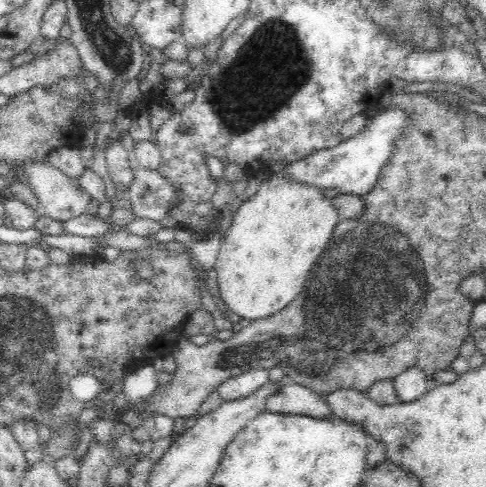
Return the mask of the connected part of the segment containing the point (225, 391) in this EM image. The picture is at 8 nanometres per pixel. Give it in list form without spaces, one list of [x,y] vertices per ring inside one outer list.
[[[253,368],[222,381],[217,391],[225,401],[236,400],[251,395],[262,387],[264,383],[267,383],[268,380],[268,369]]]

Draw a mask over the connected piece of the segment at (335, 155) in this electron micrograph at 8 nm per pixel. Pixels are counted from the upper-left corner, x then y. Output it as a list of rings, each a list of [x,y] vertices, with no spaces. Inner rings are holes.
[[[387,106],[377,115],[367,120],[366,126],[352,138],[343,140],[335,147],[314,151],[300,160],[290,163],[280,175],[288,175],[300,183],[316,186],[322,190],[338,189],[341,194],[364,195],[370,192],[380,176],[384,164],[390,160],[394,142],[400,136],[400,130],[408,124],[407,110]]]

